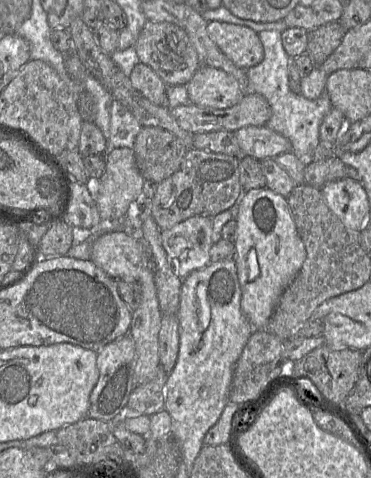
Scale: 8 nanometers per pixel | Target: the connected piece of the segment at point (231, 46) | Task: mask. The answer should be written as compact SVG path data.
M210 21L207 31L218 48L241 69L247 70L264 58L258 33L243 25Z

